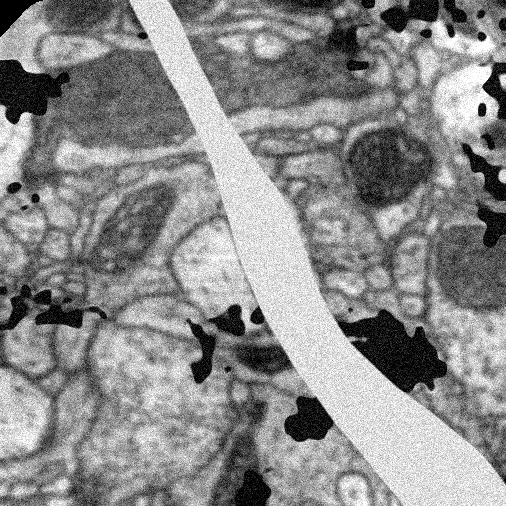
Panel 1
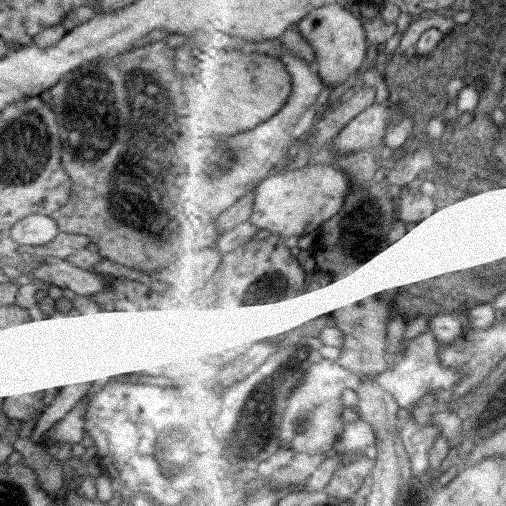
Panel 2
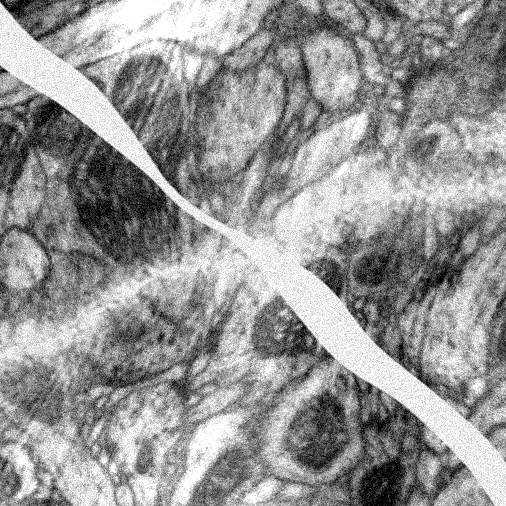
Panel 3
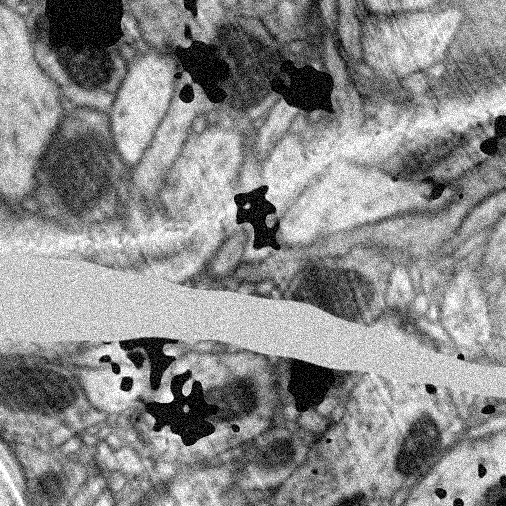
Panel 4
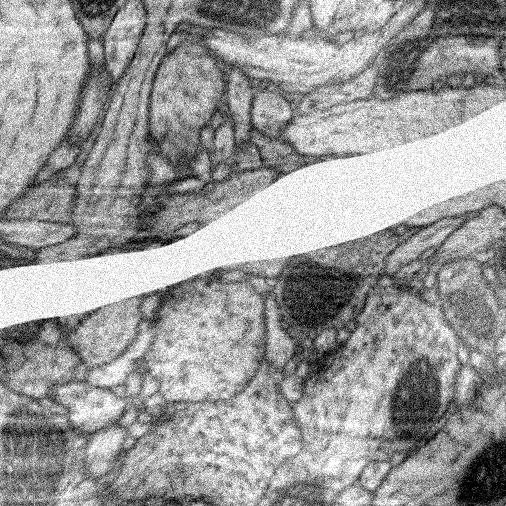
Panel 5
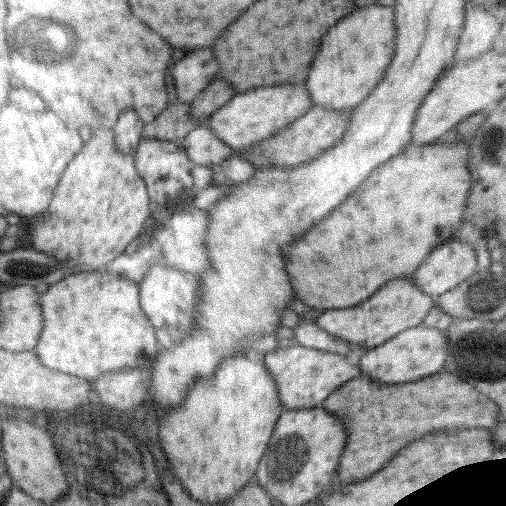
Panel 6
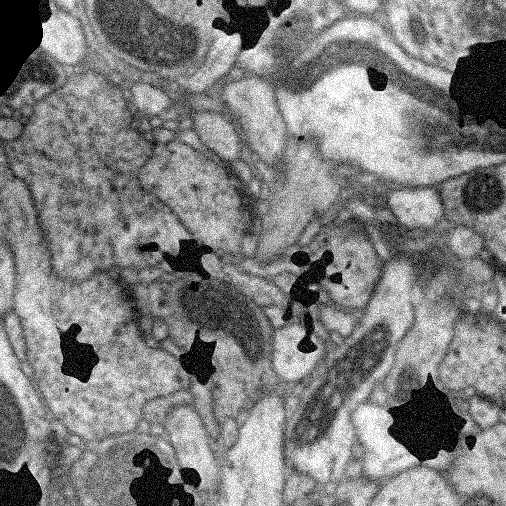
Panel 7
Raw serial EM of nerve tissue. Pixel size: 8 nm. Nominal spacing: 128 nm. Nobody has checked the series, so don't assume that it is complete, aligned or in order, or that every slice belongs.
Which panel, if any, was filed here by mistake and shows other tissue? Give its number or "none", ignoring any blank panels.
6

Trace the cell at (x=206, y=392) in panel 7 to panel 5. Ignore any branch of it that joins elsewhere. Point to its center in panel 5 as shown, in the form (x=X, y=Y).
(x=433, y=235)

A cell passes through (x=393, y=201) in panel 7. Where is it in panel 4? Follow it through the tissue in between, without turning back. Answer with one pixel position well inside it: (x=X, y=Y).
(x=143, y=99)

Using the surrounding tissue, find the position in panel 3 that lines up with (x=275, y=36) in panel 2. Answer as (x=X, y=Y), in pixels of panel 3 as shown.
(x=261, y=28)

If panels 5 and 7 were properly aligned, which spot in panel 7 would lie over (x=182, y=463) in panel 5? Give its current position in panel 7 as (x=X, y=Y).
(x=83, y=127)

